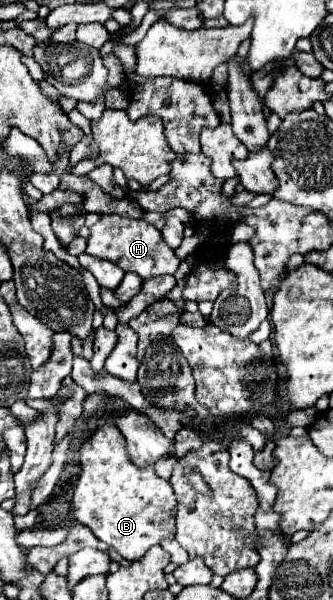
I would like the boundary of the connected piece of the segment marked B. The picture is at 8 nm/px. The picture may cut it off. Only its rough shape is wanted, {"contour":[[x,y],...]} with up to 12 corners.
{"contour":[[114,424],[80,448],[74,516],[126,560],[176,534],[176,496]]}

